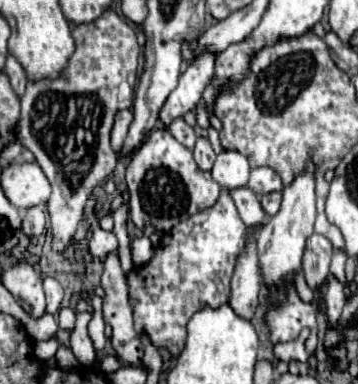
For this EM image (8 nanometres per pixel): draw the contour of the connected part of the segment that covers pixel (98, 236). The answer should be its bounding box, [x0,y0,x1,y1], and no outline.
[89,226,117,260]

